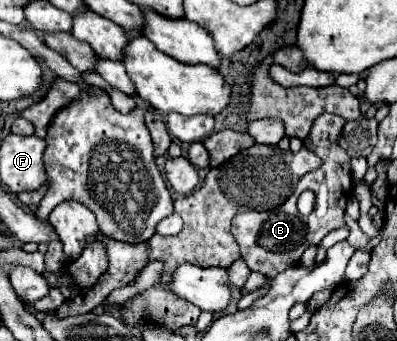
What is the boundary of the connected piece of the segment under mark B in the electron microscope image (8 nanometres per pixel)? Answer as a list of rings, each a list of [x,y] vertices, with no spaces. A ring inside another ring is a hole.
[[[323,114],[313,122],[313,128],[305,138],[305,146],[323,160],[323,166],[319,170],[305,174],[295,194],[283,206],[267,212],[245,212],[233,218],[231,234],[235,236],[241,248],[241,258],[247,262],[247,266],[253,272],[261,272],[263,276],[273,278],[275,274],[291,266],[297,266],[305,248],[317,246],[331,230],[341,228],[345,224],[343,214],[345,214],[347,198],[351,196],[353,190],[353,178],[349,164],[351,158],[347,156],[347,152],[339,148],[341,126],[343,126],[343,118],[335,114]],[[305,188],[315,192],[315,208],[309,216],[301,216],[297,210],[297,198],[301,192],[305,192]]]

